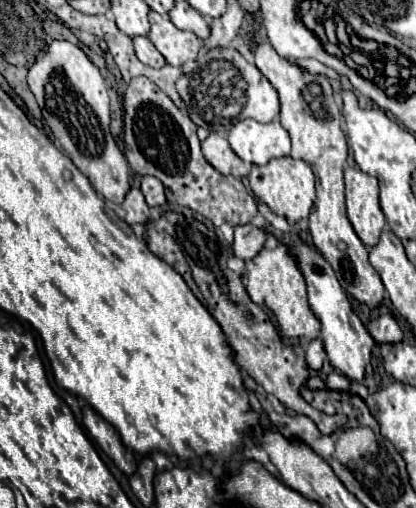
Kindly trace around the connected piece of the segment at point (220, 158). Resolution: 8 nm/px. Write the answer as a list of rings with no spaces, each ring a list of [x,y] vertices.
[[[209,133],[209,137],[201,141],[201,149],[203,149],[205,159],[223,175],[247,177],[251,171],[251,165],[241,161],[229,147],[227,139],[221,137],[219,133]]]

